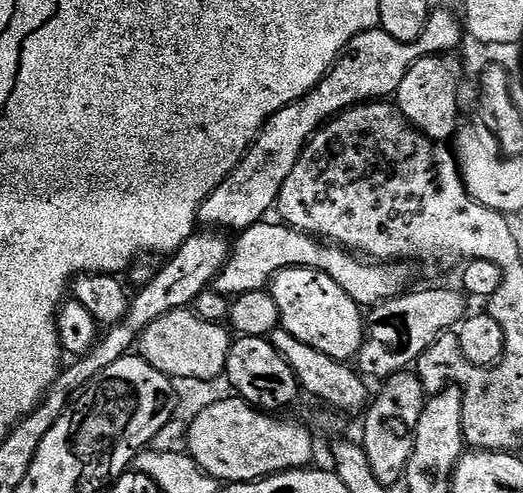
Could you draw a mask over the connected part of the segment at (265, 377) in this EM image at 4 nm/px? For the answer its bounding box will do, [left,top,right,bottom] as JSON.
[224,337,299,411]

